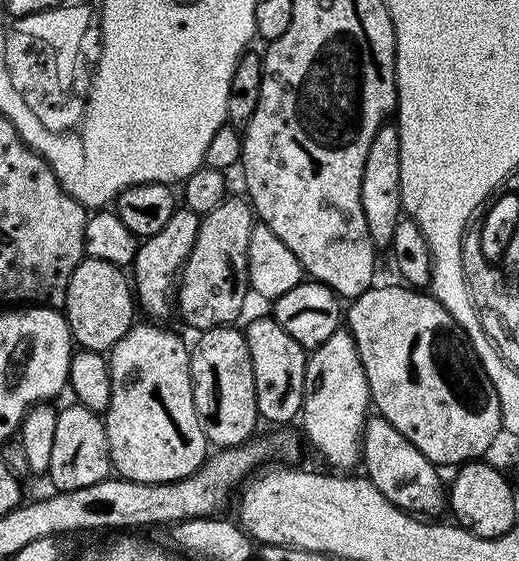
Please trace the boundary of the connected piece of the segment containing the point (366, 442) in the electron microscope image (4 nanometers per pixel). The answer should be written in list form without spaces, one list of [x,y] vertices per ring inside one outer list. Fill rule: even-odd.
[[[374,414],[367,419],[362,431],[360,464],[366,468],[367,479],[398,508],[428,518],[445,509],[444,482],[442,484],[440,480],[437,465],[424,458],[424,454],[420,454],[420,450],[416,450],[416,446],[412,446],[412,442],[383,416]]]

